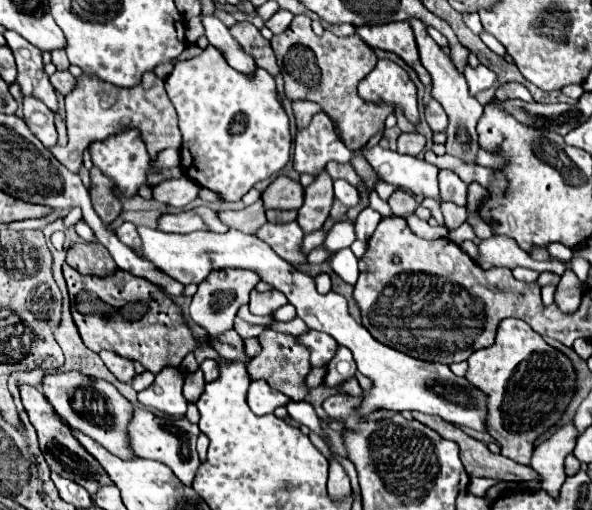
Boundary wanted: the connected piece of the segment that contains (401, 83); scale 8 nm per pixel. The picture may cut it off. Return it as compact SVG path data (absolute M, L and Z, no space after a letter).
M380 60L376 68L358 84L358 94L366 102L392 104L394 108L400 108L412 124L418 122L416 86L408 72L396 62Z

